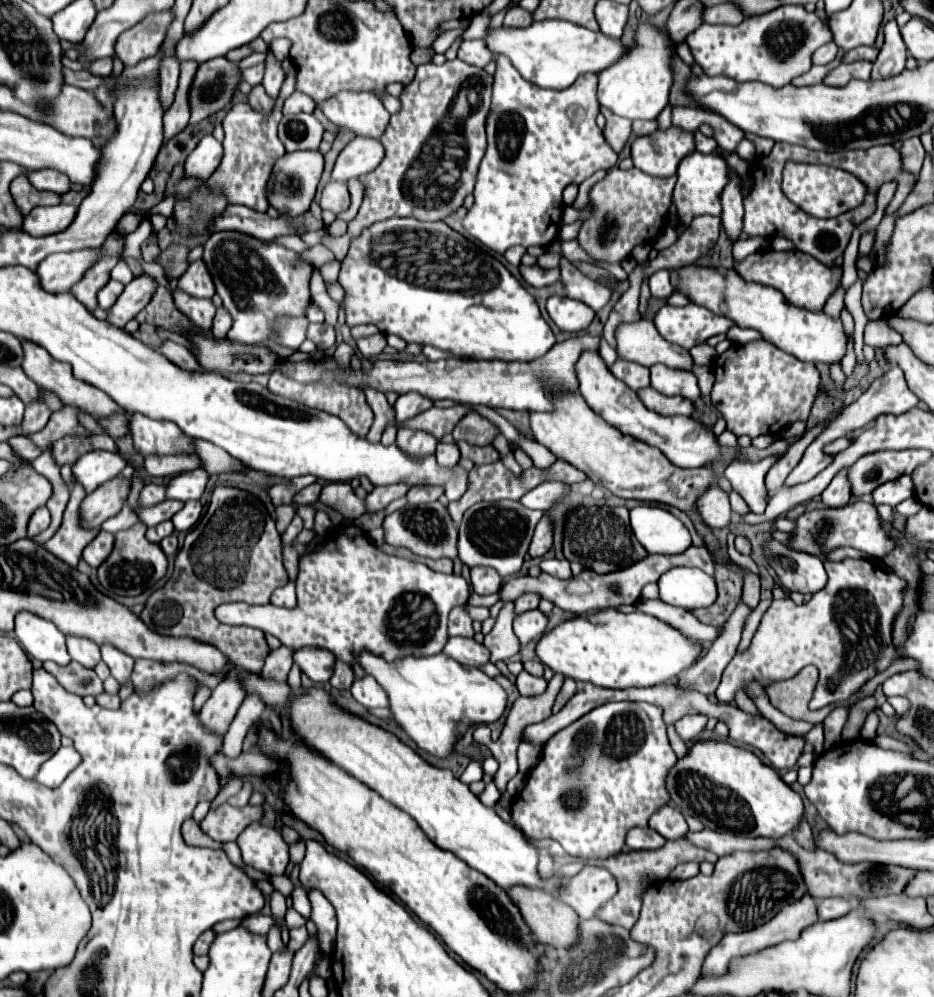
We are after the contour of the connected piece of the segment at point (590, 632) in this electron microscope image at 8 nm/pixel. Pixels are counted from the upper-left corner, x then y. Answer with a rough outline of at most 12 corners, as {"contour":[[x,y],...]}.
{"contour":[[643,612],[575,616],[535,654],[603,688],[665,684],[701,648]]}

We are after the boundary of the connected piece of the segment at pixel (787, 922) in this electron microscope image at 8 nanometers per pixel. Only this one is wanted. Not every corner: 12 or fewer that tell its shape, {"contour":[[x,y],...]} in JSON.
{"contour":[[809,894],[747,932],[725,934],[703,974],[725,974],[729,960],[797,940],[819,920]]}

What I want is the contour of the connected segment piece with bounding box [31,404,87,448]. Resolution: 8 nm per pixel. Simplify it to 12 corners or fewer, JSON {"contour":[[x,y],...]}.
{"contour":[[65,404],[47,426],[31,436],[41,448],[67,434],[87,434],[77,422],[79,408]]}

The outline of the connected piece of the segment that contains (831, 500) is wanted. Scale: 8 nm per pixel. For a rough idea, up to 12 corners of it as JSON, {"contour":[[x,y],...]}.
{"contour":[[847,470],[821,494],[823,504],[841,508],[851,502]]}

